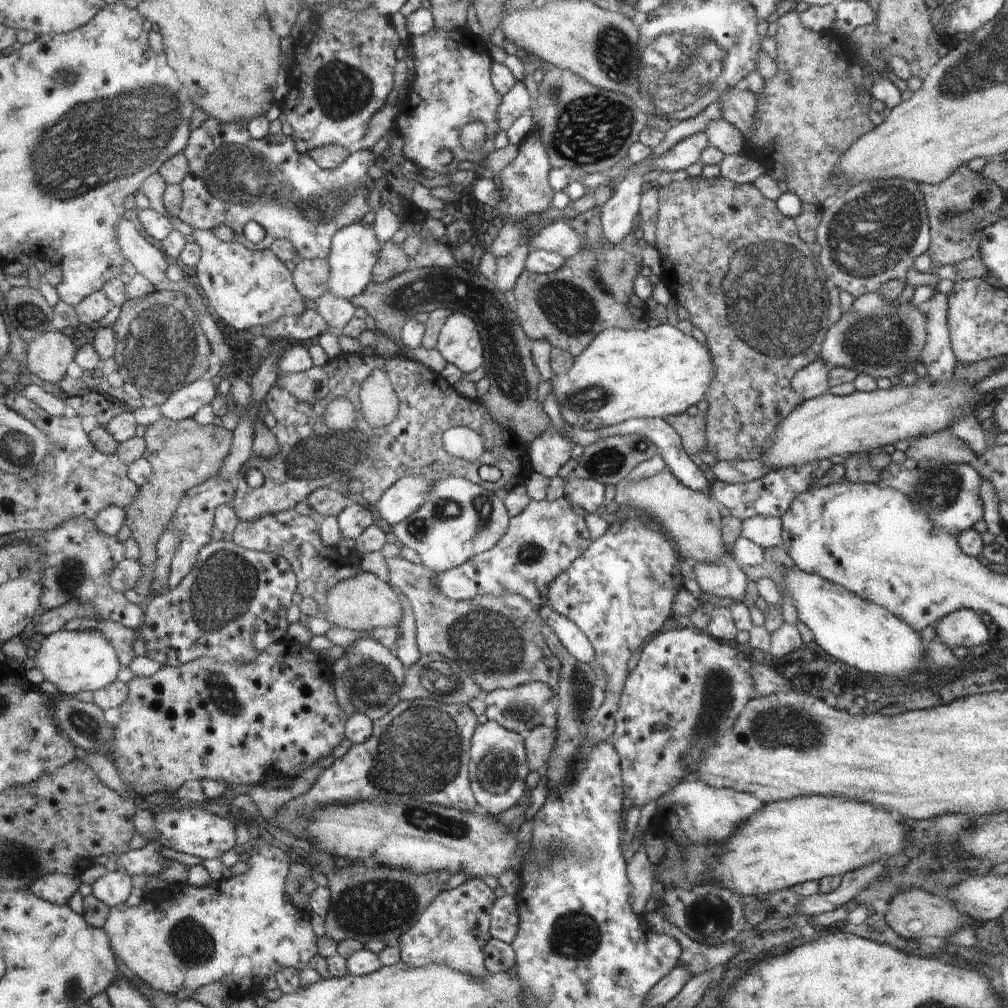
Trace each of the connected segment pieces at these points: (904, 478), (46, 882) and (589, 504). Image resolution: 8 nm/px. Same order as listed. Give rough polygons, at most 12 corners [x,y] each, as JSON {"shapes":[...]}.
{"shapes":[[[907,458],[876,484],[900,490],[956,537],[983,518],[968,463]],[[50,873],[26,882],[34,896],[68,905],[79,877]],[[571,475],[563,491],[588,514],[604,502],[597,480]]]}

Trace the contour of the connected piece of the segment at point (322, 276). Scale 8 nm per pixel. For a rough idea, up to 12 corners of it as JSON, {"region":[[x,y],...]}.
{"region":[[326,259],[297,260],[293,277],[307,300],[328,288]]}

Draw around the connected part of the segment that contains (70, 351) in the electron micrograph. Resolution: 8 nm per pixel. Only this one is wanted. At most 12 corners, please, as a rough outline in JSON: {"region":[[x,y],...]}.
{"region":[[51,330],[28,344],[26,366],[60,383],[74,354],[70,338]]}

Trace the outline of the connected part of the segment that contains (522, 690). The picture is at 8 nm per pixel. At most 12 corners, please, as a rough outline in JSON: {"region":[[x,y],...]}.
{"region":[[549,684],[494,689],[485,714],[525,738],[554,723]]}

